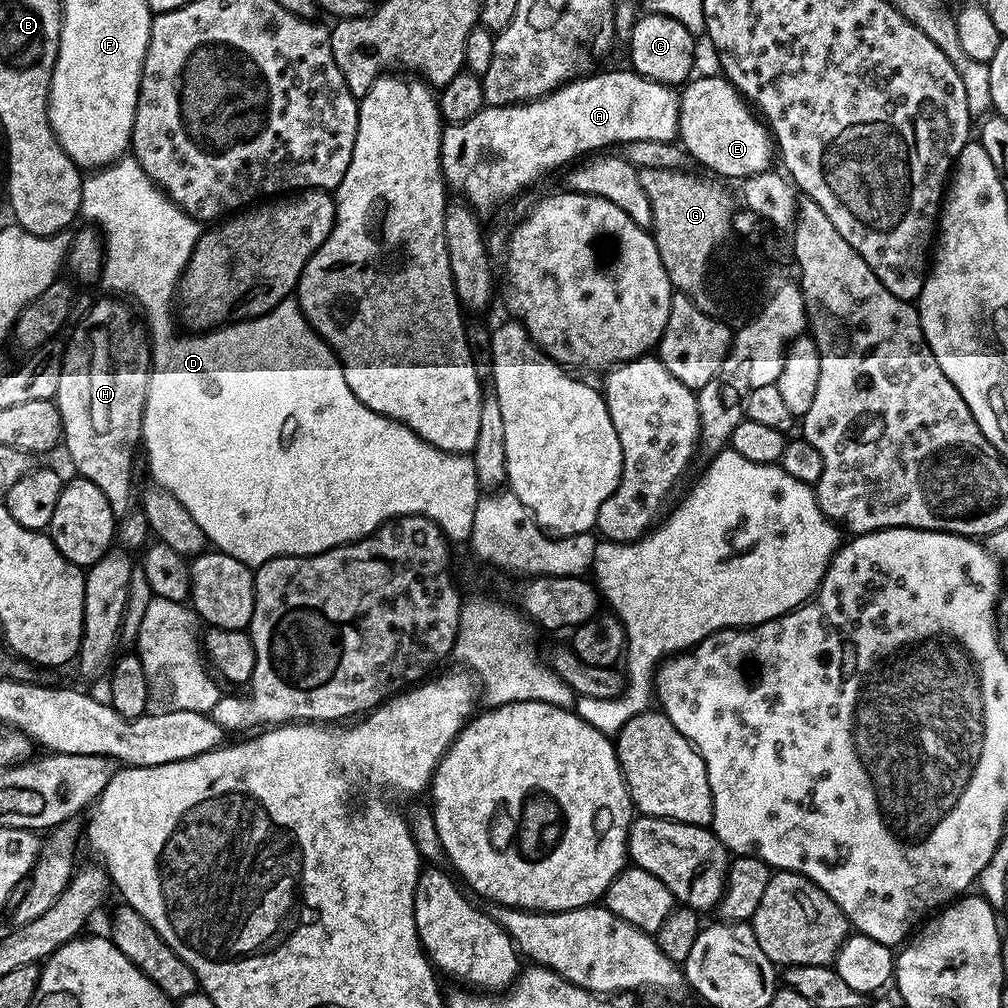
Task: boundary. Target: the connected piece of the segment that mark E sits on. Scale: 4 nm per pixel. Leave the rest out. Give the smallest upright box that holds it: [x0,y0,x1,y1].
[678,74,774,182]

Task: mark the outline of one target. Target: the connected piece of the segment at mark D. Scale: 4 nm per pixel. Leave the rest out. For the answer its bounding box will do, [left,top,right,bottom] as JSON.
[80,154,482,566]

